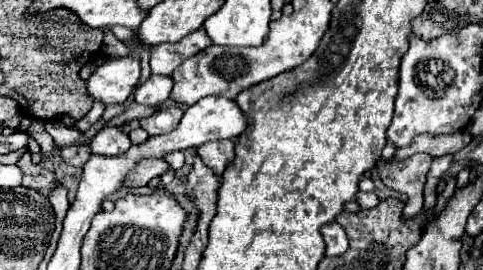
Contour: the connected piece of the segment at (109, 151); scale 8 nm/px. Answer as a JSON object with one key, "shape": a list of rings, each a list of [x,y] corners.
{"shape":[[[103,127],[89,143],[91,153],[95,155],[105,155],[105,157],[117,157],[127,153],[131,147],[129,135],[123,129],[117,127]]]}

